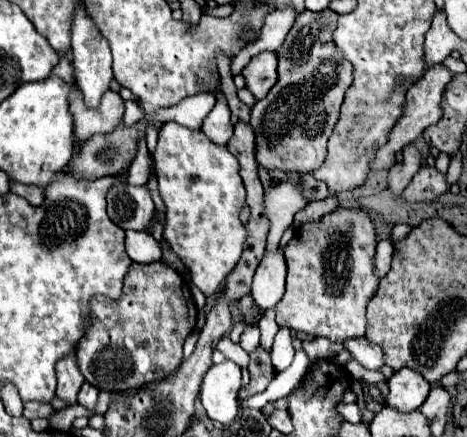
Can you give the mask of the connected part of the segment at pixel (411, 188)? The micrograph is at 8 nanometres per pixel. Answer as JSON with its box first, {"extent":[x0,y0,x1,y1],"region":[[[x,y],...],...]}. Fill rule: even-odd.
{"extent":[401,165,449,201],"region":[[[423,165],[413,181],[401,193],[403,201],[423,201],[423,199],[437,199],[441,193],[449,189],[447,175],[439,173],[433,165]]]}

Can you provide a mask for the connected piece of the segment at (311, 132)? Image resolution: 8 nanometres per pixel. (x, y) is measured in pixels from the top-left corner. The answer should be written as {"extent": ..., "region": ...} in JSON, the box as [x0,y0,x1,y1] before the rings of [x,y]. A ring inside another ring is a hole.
{"extent":[251,9,351,173],"region":[[[325,9],[321,13],[305,11],[287,33],[285,43],[279,47],[279,79],[271,87],[265,99],[259,99],[251,109],[251,127],[257,139],[257,163],[271,169],[295,171],[295,173],[313,173],[325,159],[327,139],[335,127],[335,119],[339,117],[339,107],[343,103],[343,95],[351,85],[351,65],[345,63],[343,55],[335,51],[331,43],[331,31],[335,29],[337,13]]]}

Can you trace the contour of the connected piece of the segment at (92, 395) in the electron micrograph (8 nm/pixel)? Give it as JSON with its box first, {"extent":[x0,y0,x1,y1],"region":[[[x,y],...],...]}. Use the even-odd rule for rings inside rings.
{"extent":[79,383,99,411],"region":[[[83,383],[81,391],[79,391],[79,405],[83,405],[89,411],[93,411],[95,405],[97,405],[97,395],[99,395],[97,387],[93,387],[89,383]]]}

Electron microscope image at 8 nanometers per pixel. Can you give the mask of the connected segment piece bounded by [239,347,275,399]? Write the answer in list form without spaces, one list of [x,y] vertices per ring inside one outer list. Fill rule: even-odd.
[[[259,347],[255,353],[251,353],[249,373],[251,373],[251,383],[239,391],[239,399],[265,391],[267,385],[269,385],[269,381],[275,377],[269,353],[263,347]]]

